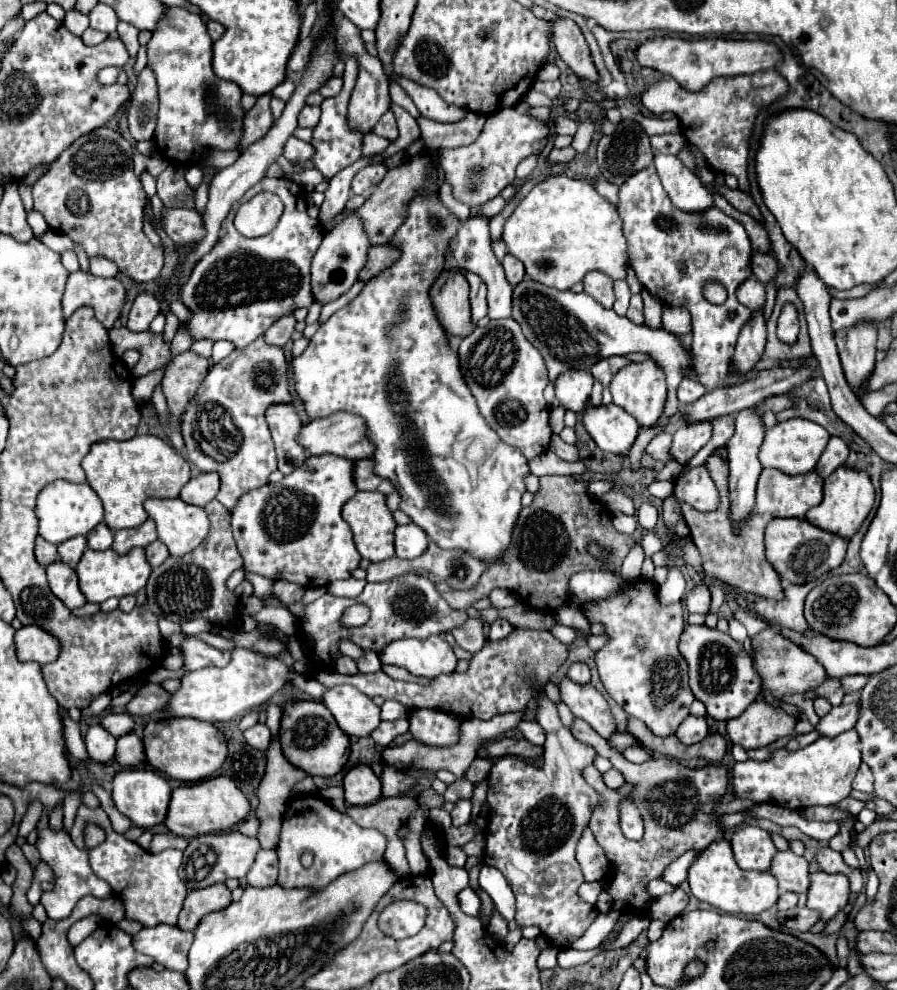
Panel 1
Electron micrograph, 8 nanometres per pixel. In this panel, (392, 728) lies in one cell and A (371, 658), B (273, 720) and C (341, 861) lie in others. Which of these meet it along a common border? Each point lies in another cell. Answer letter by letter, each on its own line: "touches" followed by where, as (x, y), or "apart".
A: apart
B: apart
C: apart

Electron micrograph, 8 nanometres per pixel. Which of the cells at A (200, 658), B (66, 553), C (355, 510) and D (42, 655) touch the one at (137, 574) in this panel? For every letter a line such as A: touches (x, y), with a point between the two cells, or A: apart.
A: apart
B: touches (80, 558)
C: apart
D: apart

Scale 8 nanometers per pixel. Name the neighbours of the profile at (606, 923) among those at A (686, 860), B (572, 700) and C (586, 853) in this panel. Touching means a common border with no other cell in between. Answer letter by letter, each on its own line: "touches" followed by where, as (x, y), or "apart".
A: apart
B: apart
C: apart

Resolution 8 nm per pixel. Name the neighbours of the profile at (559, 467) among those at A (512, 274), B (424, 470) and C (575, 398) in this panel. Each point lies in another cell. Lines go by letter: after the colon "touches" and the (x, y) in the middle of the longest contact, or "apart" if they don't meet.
A: apart
B: touches (528, 466)
C: apart

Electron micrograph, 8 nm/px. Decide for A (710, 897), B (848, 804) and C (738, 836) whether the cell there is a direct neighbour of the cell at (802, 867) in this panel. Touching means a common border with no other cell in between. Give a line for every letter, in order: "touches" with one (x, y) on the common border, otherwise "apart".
A: touches (776, 880)
B: apart
C: touches (772, 860)

